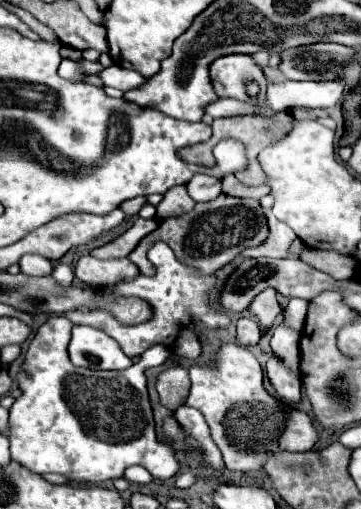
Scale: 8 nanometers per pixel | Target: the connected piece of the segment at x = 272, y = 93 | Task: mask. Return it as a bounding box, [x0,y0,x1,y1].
[267,80,345,110]

